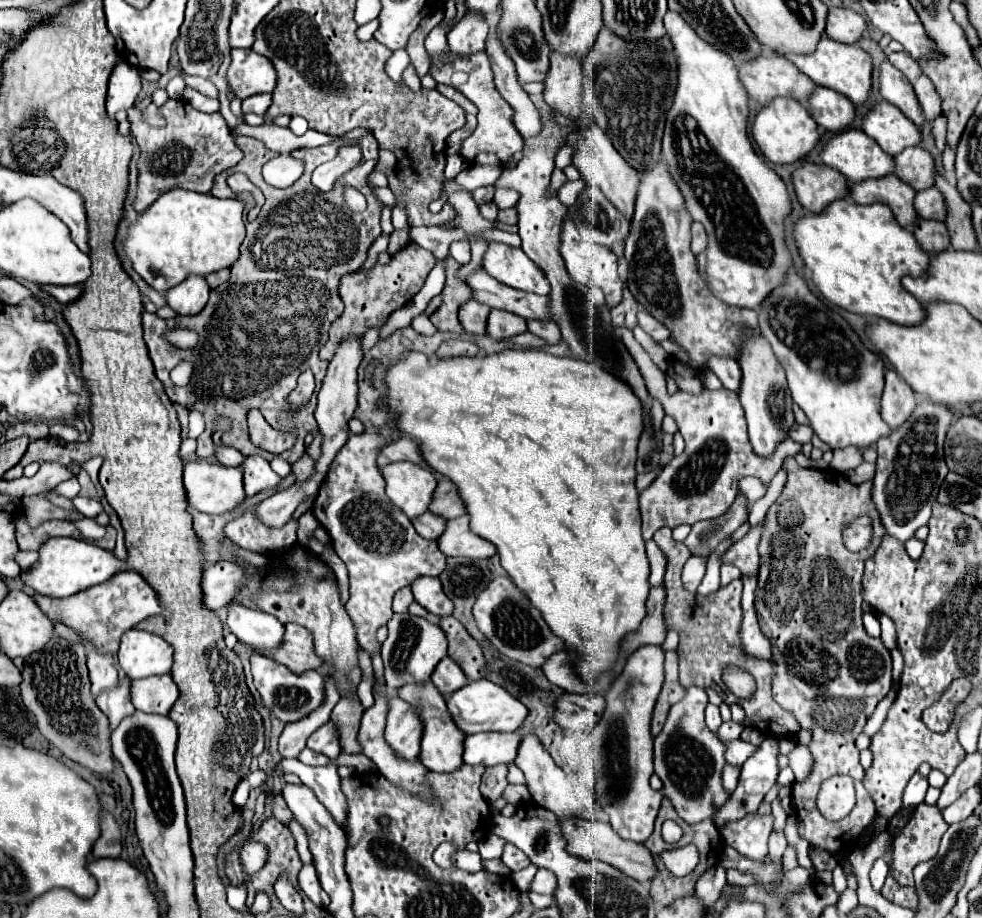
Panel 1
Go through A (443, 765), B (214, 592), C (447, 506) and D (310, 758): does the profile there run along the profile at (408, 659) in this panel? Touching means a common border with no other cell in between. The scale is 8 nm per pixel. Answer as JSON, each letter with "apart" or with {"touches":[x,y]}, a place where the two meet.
{"A":{"touches":[411,682]},"B":"apart","C":"apart","D":"apart"}

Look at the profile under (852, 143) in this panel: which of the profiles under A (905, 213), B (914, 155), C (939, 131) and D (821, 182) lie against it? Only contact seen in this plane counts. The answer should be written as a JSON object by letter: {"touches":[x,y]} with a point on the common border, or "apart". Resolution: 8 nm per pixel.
{"A":{"touches":[871,177]},"B":{"touches":[893,164]},"C":"apart","D":{"touches":[836,170]}}

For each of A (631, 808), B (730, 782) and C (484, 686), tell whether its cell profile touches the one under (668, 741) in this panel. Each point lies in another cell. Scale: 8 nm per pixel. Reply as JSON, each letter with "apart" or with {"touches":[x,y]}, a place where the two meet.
{"A":{"touches":[653,755]},"B":{"touches":[721,781]},"C":"apart"}

